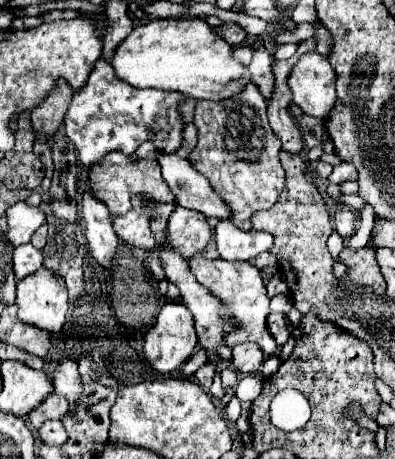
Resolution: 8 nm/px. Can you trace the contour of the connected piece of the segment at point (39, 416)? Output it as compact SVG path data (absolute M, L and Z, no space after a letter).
M51 393L29 413L29 421L35 429L39 429L45 419L61 419L61 415L65 415L67 409L69 409L69 401L65 401L65 397L57 393Z

